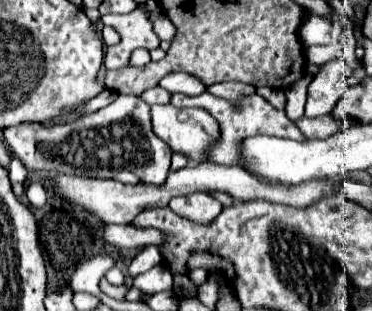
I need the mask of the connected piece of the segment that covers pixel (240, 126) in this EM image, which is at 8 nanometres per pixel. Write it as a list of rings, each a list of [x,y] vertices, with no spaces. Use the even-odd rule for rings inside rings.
[[[209,91],[197,95],[197,97],[189,97],[183,93],[175,93],[173,95],[173,105],[175,107],[203,107],[205,111],[209,111],[219,127],[221,127],[221,139],[219,143],[211,149],[209,161],[213,163],[227,163],[227,165],[235,165],[239,163],[239,143],[243,143],[243,139],[247,137],[255,137],[255,135],[273,135],[273,137],[283,137],[283,139],[305,139],[305,135],[299,131],[299,127],[295,127],[295,123],[285,115],[285,111],[275,109],[269,101],[265,101],[261,95],[257,93],[245,97],[241,101],[241,111],[233,111],[233,107],[225,101],[219,99],[215,95],[211,95]]]

